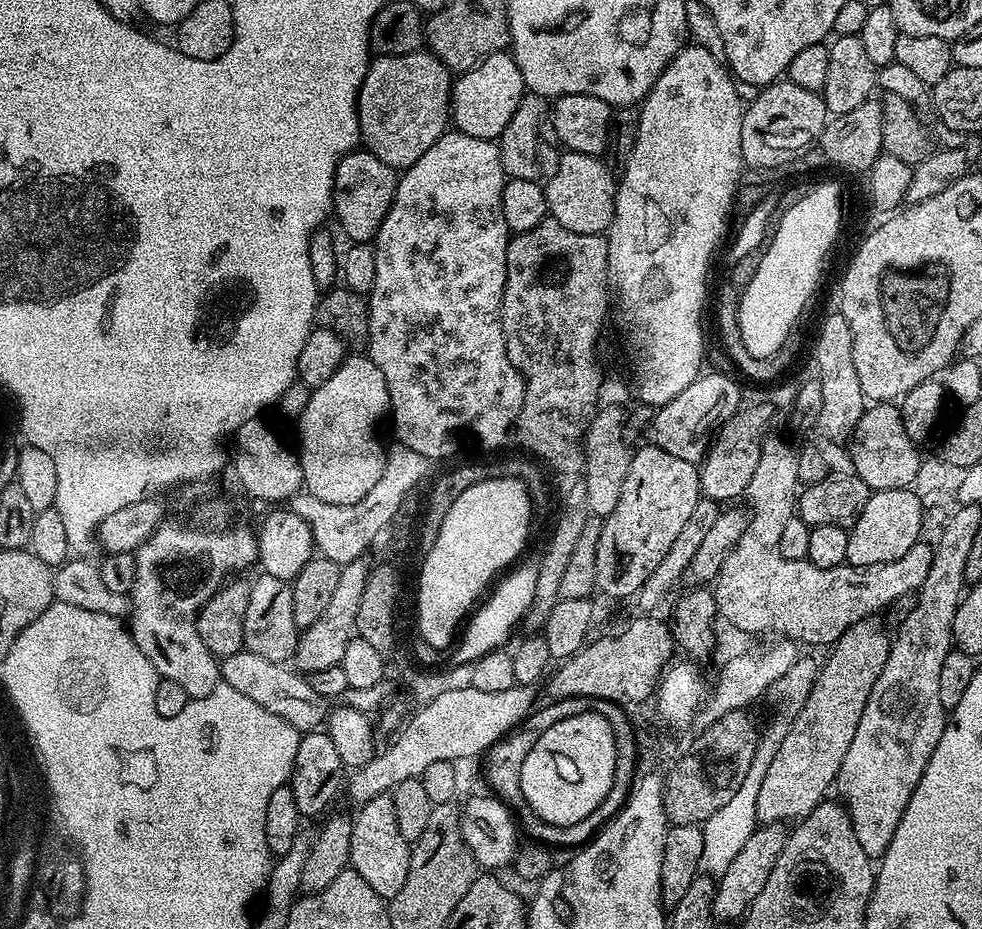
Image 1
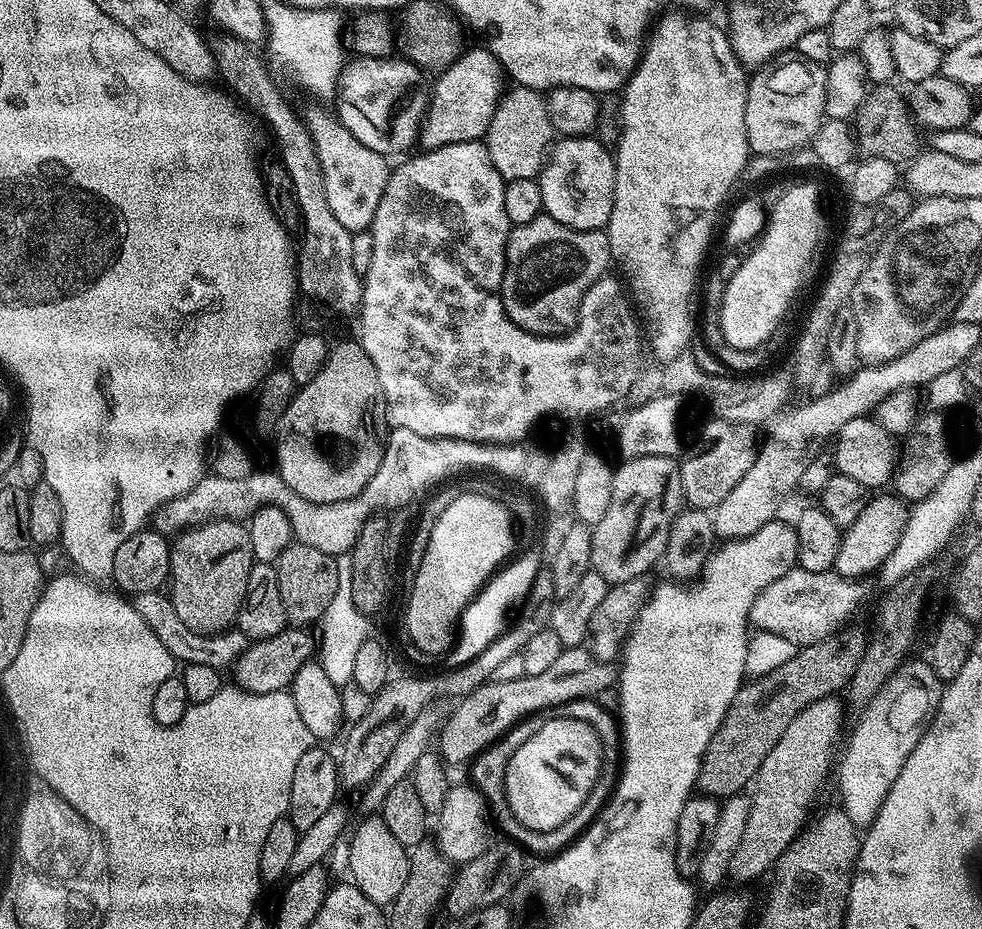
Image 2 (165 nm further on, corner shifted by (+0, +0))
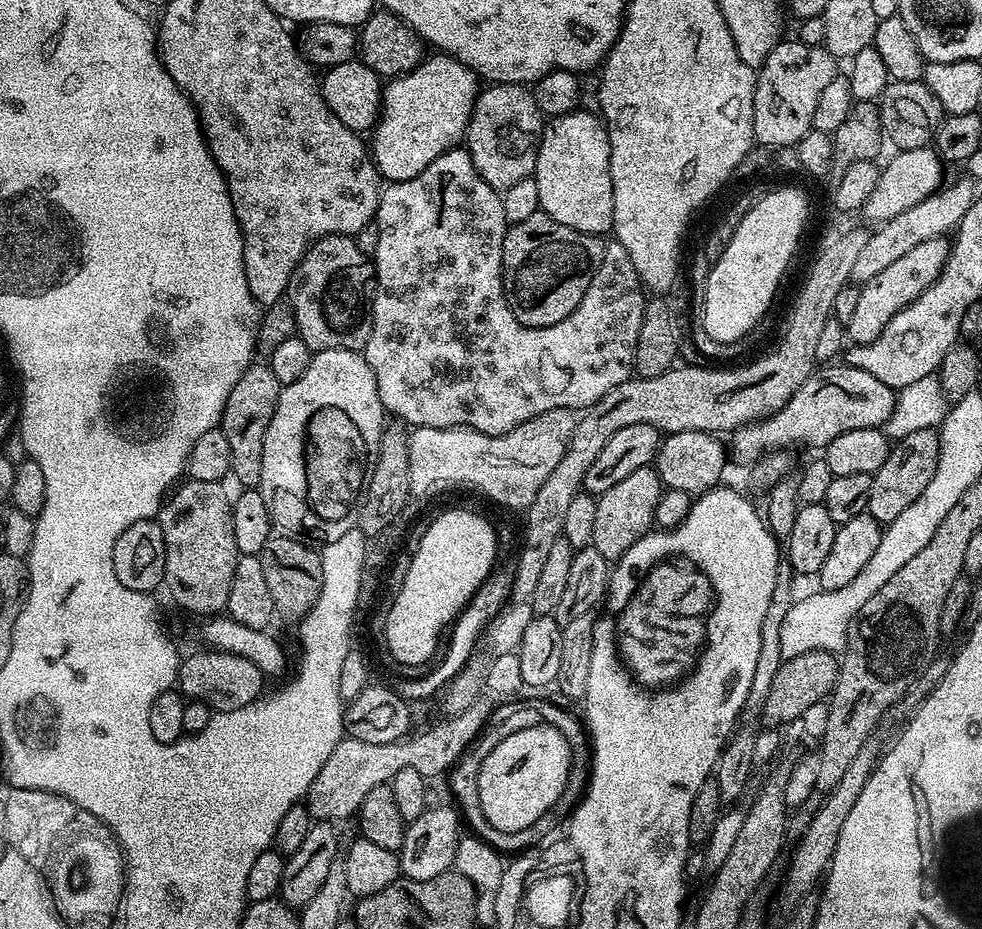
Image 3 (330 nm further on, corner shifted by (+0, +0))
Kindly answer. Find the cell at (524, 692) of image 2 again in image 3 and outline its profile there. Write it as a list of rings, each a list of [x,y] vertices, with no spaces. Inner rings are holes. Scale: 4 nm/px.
[[[476,698],[472,703],[467,704],[458,715],[441,719],[441,724],[436,724],[427,732],[418,733],[417,736],[412,734],[403,740],[395,740],[385,744],[362,742],[351,738],[341,739],[339,746],[330,754],[330,758],[326,758],[326,762],[322,762],[322,770],[318,770],[318,778],[314,778],[314,782],[308,787],[306,797],[308,813],[316,822],[341,822],[340,820],[346,819],[347,816],[355,817],[359,813],[362,798],[366,798],[366,794],[370,794],[370,790],[374,790],[374,786],[389,783],[394,778],[394,774],[398,774],[398,770],[409,768],[410,770],[418,770],[418,774],[422,774],[426,778],[443,777],[456,763],[456,759],[484,731],[484,726],[488,723],[493,712],[494,707],[492,708],[490,701]]]

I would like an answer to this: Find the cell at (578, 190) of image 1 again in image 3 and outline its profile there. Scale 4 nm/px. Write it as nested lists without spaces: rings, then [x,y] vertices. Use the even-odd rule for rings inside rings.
[[[577,110],[551,117],[540,133],[540,145],[536,155],[534,179],[538,182],[538,198],[542,211],[550,218],[562,222],[579,232],[606,234],[612,232],[614,222],[614,190],[610,174],[610,138],[607,127],[597,113]]]

